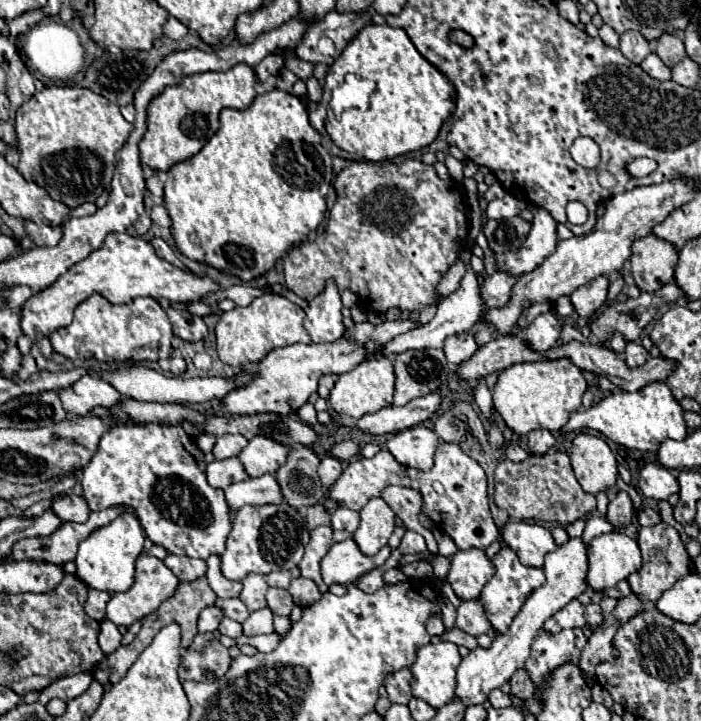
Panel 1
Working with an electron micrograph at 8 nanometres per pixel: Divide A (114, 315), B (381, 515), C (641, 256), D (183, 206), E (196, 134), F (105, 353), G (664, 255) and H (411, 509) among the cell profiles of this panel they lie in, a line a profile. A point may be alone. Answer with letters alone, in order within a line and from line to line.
A F
B
C G
D
E
H

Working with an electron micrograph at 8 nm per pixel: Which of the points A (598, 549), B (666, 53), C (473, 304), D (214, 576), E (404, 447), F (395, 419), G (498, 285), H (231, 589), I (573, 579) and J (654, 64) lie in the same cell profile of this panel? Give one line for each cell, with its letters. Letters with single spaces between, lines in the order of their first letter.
A
B
C
D H
E
F
G
I
J

